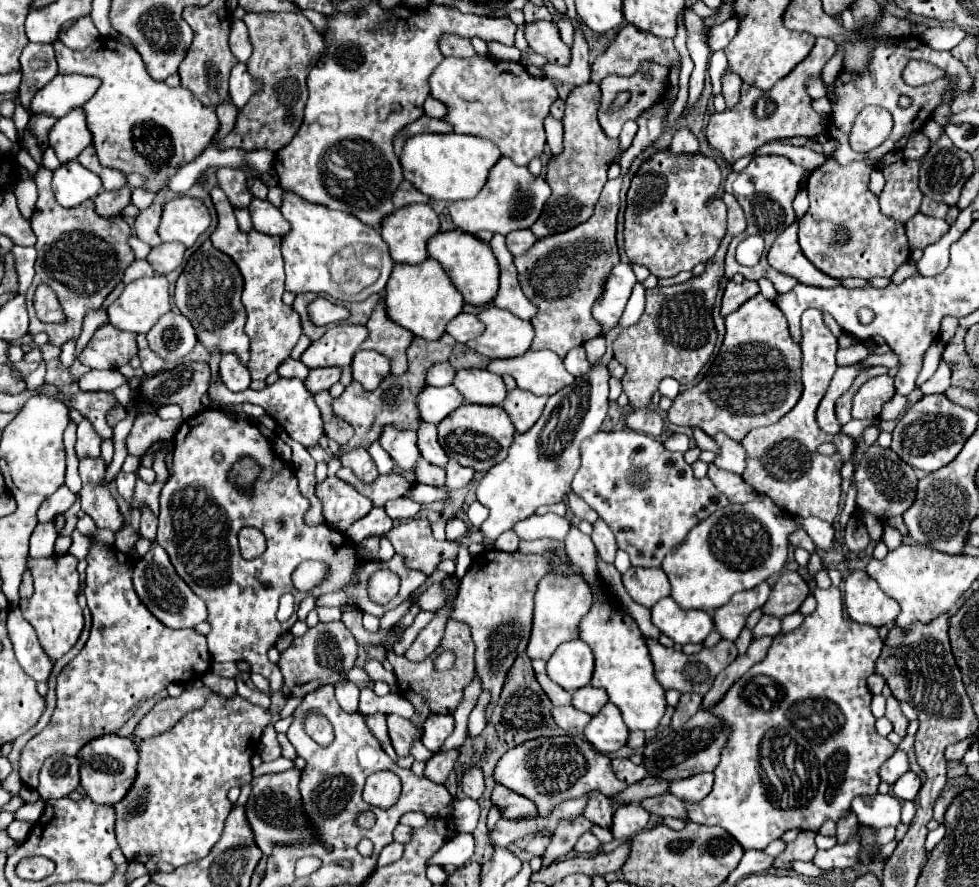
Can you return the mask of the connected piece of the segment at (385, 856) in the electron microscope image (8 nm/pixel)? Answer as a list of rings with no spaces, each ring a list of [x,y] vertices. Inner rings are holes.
[[[391,842],[391,844],[383,846],[383,850],[379,854],[379,860],[377,860],[377,868],[387,866],[387,864],[399,860],[401,854],[403,854],[403,844],[399,844],[399,842]]]

